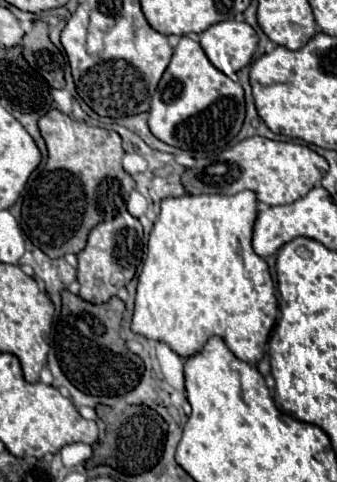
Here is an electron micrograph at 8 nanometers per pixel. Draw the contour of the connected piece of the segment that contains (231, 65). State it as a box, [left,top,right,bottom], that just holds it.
[199,21,257,81]

